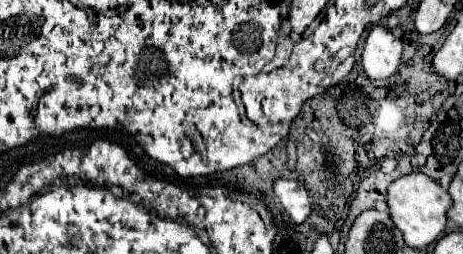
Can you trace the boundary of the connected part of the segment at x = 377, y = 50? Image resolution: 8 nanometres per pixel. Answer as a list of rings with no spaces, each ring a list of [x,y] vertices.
[[[375,26],[363,48],[363,68],[371,80],[383,80],[397,72],[401,62],[401,40],[397,40],[387,28]]]

